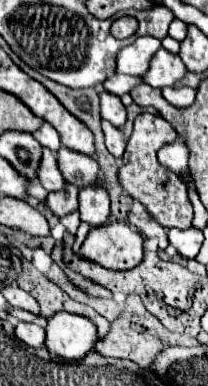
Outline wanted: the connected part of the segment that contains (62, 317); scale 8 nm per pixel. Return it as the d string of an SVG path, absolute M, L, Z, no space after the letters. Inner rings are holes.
M58 312L46 326L46 348L66 360L82 360L98 340L96 324L90 318Z

